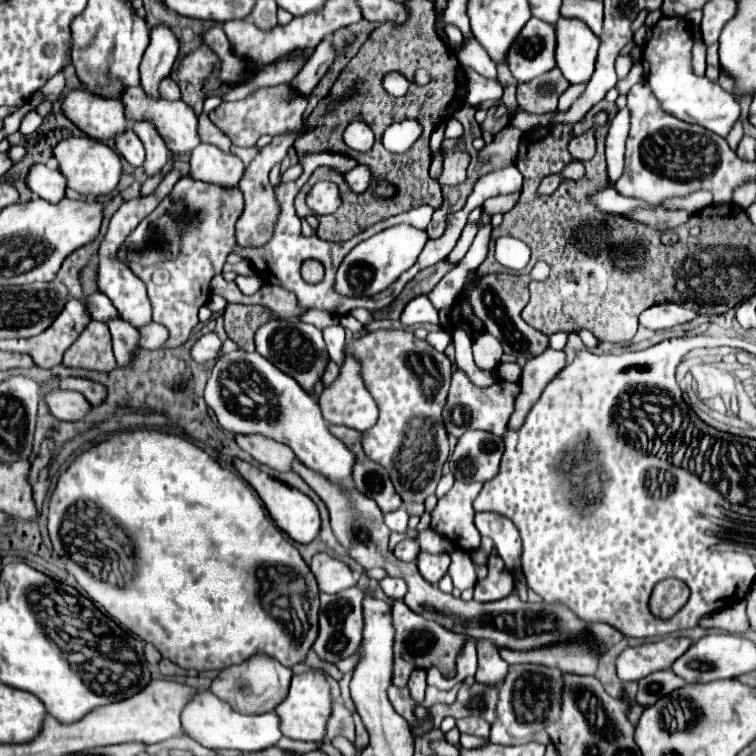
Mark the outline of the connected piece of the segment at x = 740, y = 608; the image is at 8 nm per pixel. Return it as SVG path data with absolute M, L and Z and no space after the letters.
M746 600L736 602L728 608L722 608L720 612L714 612L712 616L704 616L700 620L702 628L720 628L732 634L748 634L750 632L750 622L746 616Z

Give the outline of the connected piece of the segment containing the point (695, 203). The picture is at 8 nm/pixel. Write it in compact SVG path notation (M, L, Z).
M696 192L696 196L688 196L688 200L670 200L664 208L684 208L688 212L694 212L710 204L712 204L712 198L708 196L708 192Z

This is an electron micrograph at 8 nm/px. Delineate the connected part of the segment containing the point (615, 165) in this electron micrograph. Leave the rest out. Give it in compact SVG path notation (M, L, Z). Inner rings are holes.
M628 108L618 110L618 114L610 120L608 134L606 134L606 172L608 182L614 184L620 178L620 172L624 170L624 140L628 138L628 120L630 112Z

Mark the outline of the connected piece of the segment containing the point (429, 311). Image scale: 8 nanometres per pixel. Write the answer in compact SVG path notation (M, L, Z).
M420 294L414 300L410 300L410 304L406 304L400 320L406 326L412 326L412 324L438 324L438 310L432 306L432 302L428 300L426 294Z

